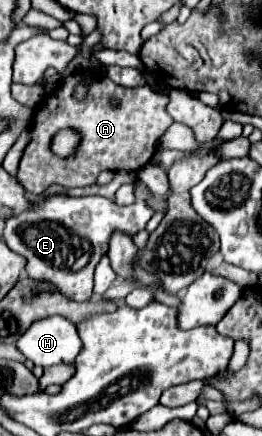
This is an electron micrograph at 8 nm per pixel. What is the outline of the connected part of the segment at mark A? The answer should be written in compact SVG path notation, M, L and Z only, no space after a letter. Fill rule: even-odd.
M73 72L67 78L63 78L59 88L53 90L35 108L31 140L23 150L23 160L19 162L19 172L17 172L21 186L35 196L39 196L51 184L59 184L63 188L95 184L95 178L101 170L117 172L117 170L143 168L153 158L159 138L173 124L173 118L165 110L165 106L169 104L167 94L155 92L149 86L123 88L113 80L109 80L105 74L97 76L97 72L89 76L91 82L85 100L73 98L75 86L81 84L85 72ZM111 98L117 98L121 106L115 108L109 102ZM63 128L71 128L79 132L81 138L77 150L67 158L59 158L57 154L51 152L53 136Z

